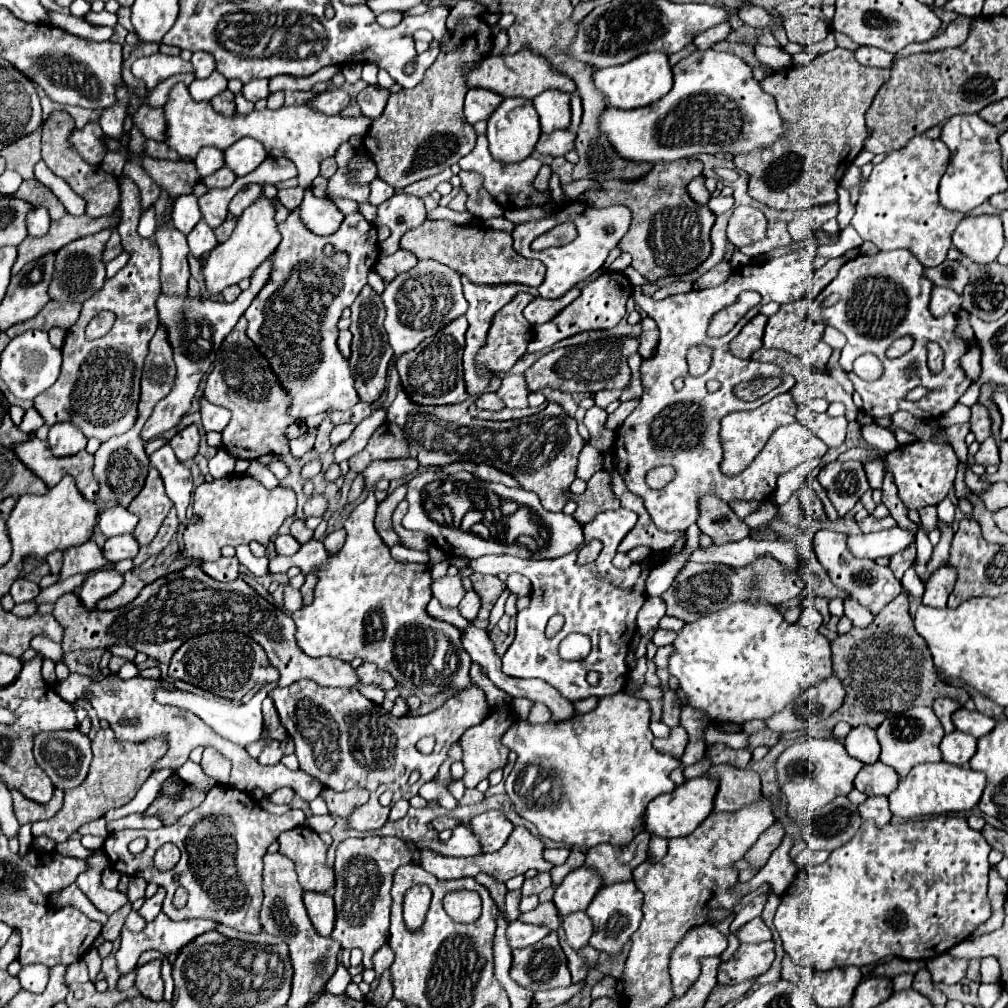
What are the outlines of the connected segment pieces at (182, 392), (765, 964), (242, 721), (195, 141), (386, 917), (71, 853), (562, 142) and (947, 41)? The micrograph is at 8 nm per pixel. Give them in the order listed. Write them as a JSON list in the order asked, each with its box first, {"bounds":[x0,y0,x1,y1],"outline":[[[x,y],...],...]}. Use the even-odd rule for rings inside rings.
[{"bounds":[141,254,273,440],"outline":[[[273,254],[261,266],[255,268],[255,272],[251,274],[251,286],[245,292],[241,292],[239,298],[233,304],[213,302],[213,300],[199,300],[199,298],[191,298],[189,294],[185,294],[185,296],[169,296],[169,294],[163,294],[163,292],[159,294],[159,298],[157,298],[159,324],[167,330],[167,340],[173,348],[173,360],[175,360],[175,366],[177,366],[177,378],[175,378],[175,386],[173,386],[171,394],[155,406],[153,414],[145,422],[143,432],[141,432],[143,440],[157,438],[159,434],[175,428],[179,424],[179,420],[189,412],[191,400],[197,392],[197,386],[199,386],[203,374],[211,368],[223,338],[233,330],[237,320],[249,308],[255,294],[259,294],[259,290],[269,280],[271,264],[273,264]]]},{"bounds":[719,940,775,986],"outline":[[[773,940],[763,944],[741,944],[739,950],[733,954],[733,958],[719,966],[719,984],[731,986],[745,980],[759,978],[771,968],[771,962],[775,958],[773,952]]]},{"bounds":[155,682,278,746],"outline":[[[278,682],[267,684],[249,704],[229,704],[229,702],[215,702],[215,700],[207,700],[203,696],[191,694],[191,692],[183,692],[183,690],[167,690],[167,688],[157,688],[155,690],[155,700],[159,704],[169,704],[181,710],[189,710],[195,716],[199,716],[207,726],[211,726],[217,734],[221,734],[223,738],[239,744],[239,746],[247,746],[255,740],[259,740],[261,736],[261,728],[263,728],[263,716],[261,716],[261,702],[267,697],[267,692],[278,686]]]},{"bounds":[165,84,371,186],"outline":[[[175,84],[169,92],[169,100],[165,104],[167,116],[167,146],[177,150],[179,156],[193,160],[197,152],[205,146],[215,146],[219,150],[227,150],[233,142],[251,136],[265,144],[269,156],[283,156],[291,160],[299,170],[299,186],[311,186],[313,178],[319,174],[319,166],[325,158],[333,156],[335,150],[347,142],[351,136],[365,136],[371,118],[343,118],[343,116],[327,116],[311,106],[281,106],[277,110],[253,110],[249,114],[223,116],[211,108],[209,102],[195,102],[189,96],[189,88],[185,84]]]},{"bounds":[331,836,421,968],"outline":[[[367,836],[367,838],[347,838],[337,848],[335,858],[335,930],[331,934],[333,940],[341,944],[343,950],[359,948],[363,950],[363,966],[373,968],[373,954],[387,944],[389,937],[391,914],[391,886],[393,874],[403,864],[419,864],[421,854],[419,850],[411,852],[403,840],[399,838],[381,838],[381,836]]]},{"bounds":[55,837,92,860],"outline":[[[71,837],[67,841],[58,844],[55,850],[63,856],[75,857],[83,860],[86,860],[92,854],[92,851],[84,848],[80,839],[76,837]]]},{"bounds":[536,130,575,156],"outline":[[[555,130],[551,134],[541,134],[536,144],[537,152],[549,154],[549,156],[565,156],[575,146],[575,130]]]},{"bounds":[899,16,975,56],"outline":[[[959,16],[957,20],[953,20],[943,34],[931,38],[931,40],[925,40],[925,42],[915,42],[915,44],[909,44],[907,48],[903,48],[903,52],[899,56],[909,56],[909,54],[917,54],[917,52],[933,52],[933,50],[943,50],[943,48],[953,48],[953,46],[959,46],[963,44],[963,40],[967,38],[969,34],[969,24],[973,22],[975,18],[965,18],[965,16]]]}]

